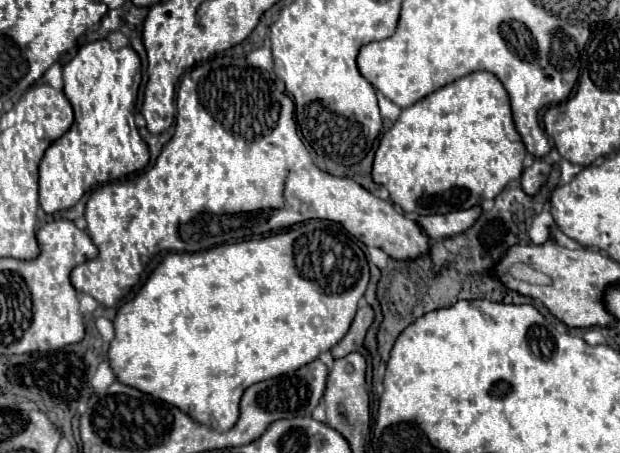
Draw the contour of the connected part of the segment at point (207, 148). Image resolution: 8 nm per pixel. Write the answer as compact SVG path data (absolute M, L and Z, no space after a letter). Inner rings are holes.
M219 53L209 61L199 63L197 67L193 67L191 71L185 73L179 91L177 91L177 121L175 121L175 135L173 139L163 147L161 155L157 157L155 167L151 167L149 171L141 173L141 175L133 175L129 179L123 181L115 181L115 183L105 183L101 187L97 187L89 201L87 201L87 209L85 209L85 219L87 219L87 233L93 239L93 243L99 249L97 259L93 259L91 263L83 263L79 267L75 267L71 271L71 283L75 289L91 295L95 301L99 301L105 307L115 307L137 283L141 273L145 271L147 263L159 255L159 253L167 253L167 251L203 251L215 245L223 245L223 243L237 243L255 235L263 235L263 233L271 233L275 229L283 229L283 227L291 227L295 223L307 221L307 219L331 219L341 223L351 235L355 235L359 241L363 241L367 247L379 247L383 249L389 257L393 259L417 259L423 253L429 251L429 237L427 233L421 229L421 225L417 225L413 219L407 219L401 211L395 209L393 203L383 201L375 195L371 195L367 189L363 189L359 183L355 183L353 179L343 179L343 177L333 177L329 173L323 173L313 161L309 151L305 149L303 141L297 135L297 127L293 121L293 101L285 95L281 83L275 79L273 73L261 71L257 67L251 67L245 57L237 55L237 53Z

